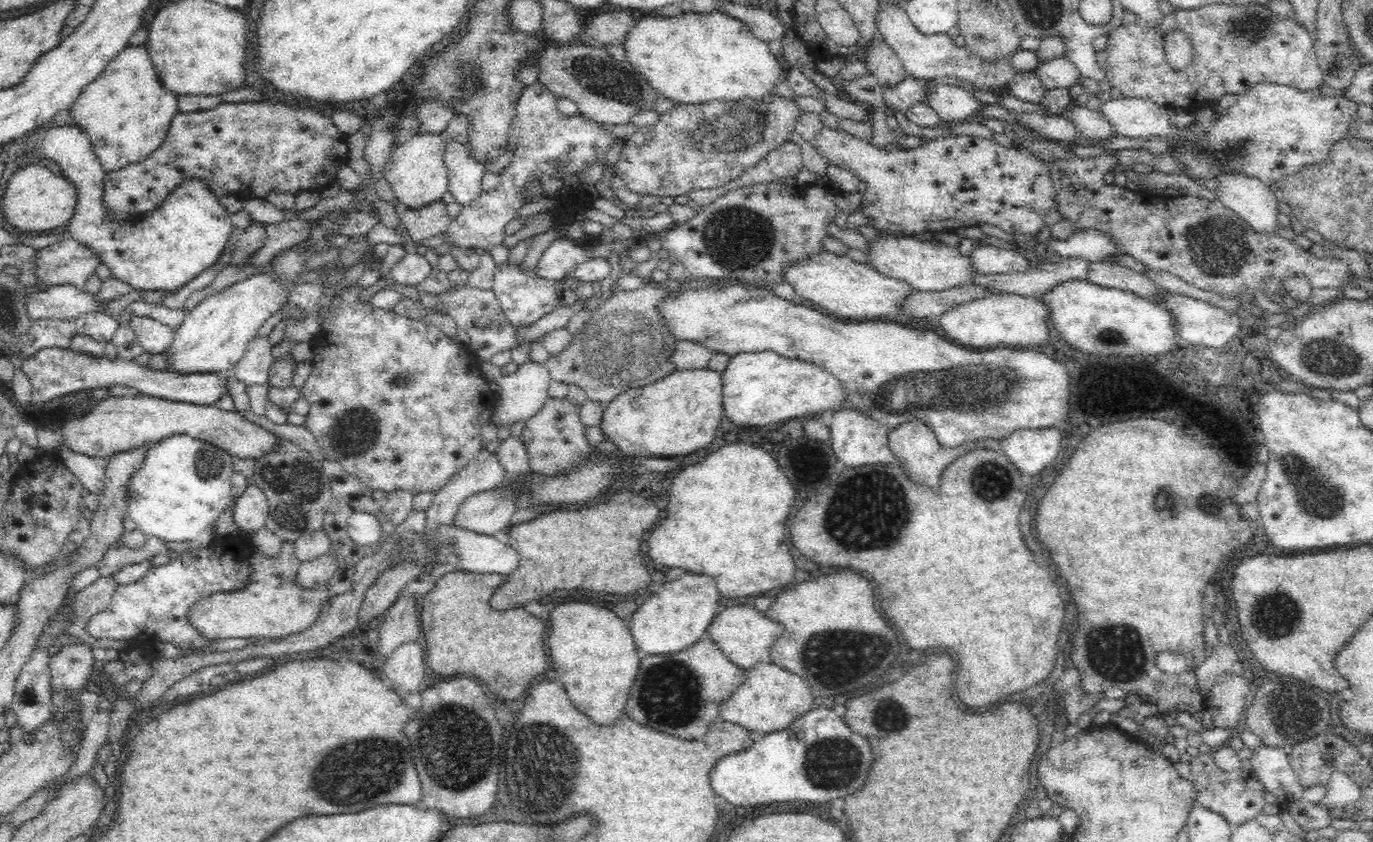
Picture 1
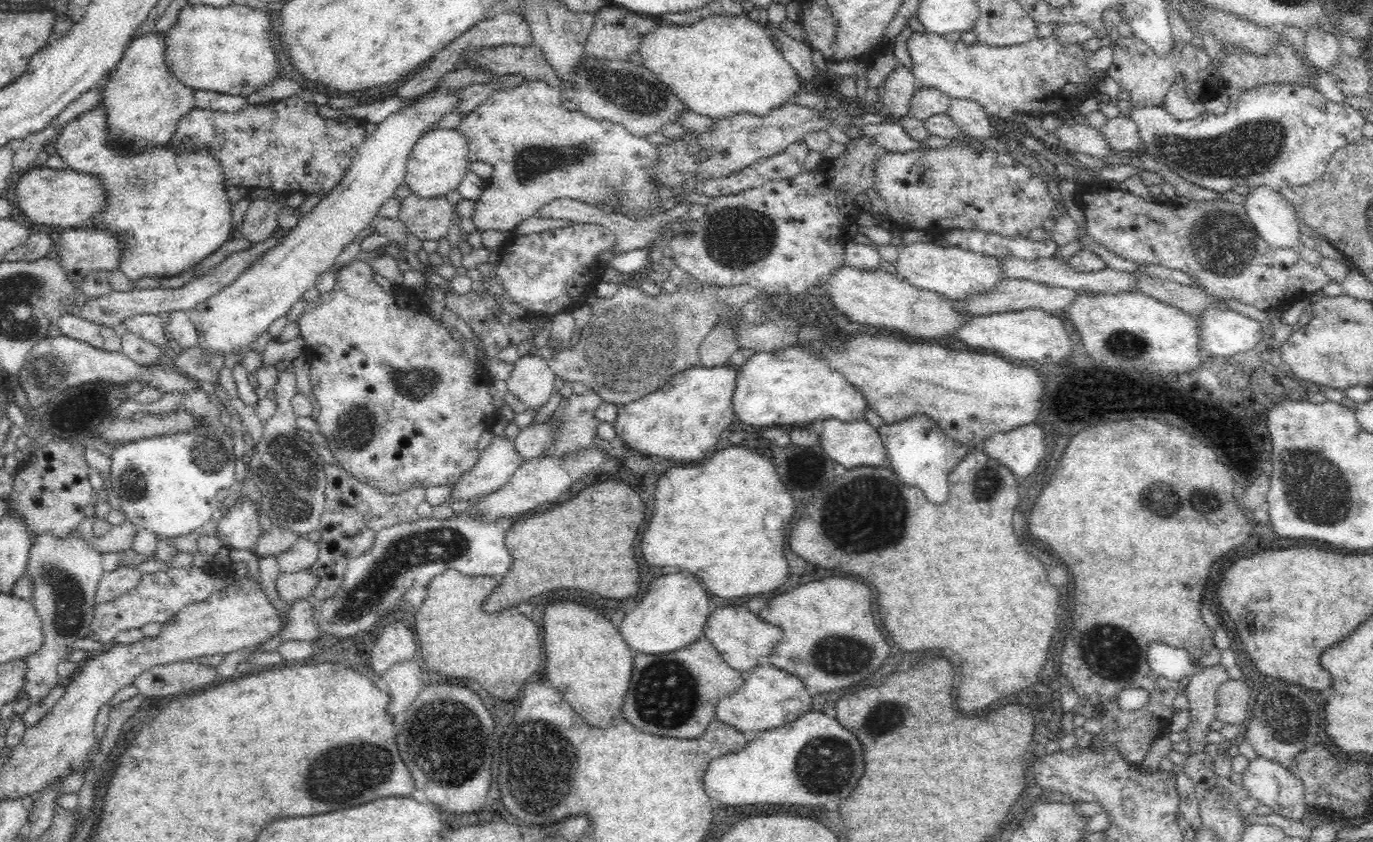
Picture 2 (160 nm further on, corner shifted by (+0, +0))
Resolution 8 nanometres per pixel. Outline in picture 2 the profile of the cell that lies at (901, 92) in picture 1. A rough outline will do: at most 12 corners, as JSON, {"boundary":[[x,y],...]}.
{"boundary":[[920,88],[909,116],[926,120],[947,114],[951,98],[934,88]]}

